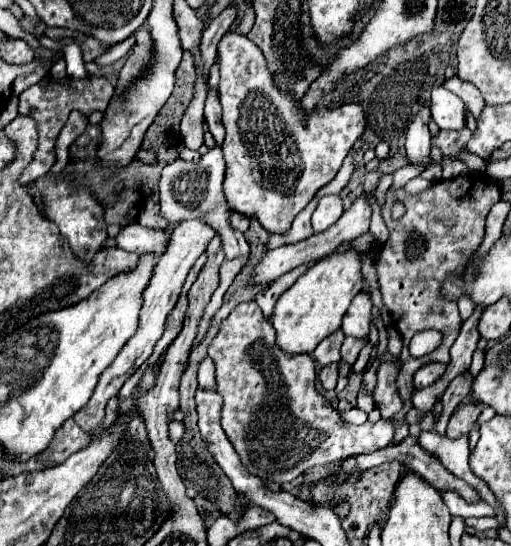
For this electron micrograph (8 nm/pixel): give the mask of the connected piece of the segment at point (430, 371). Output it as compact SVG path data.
M426 364L426 366L422 366L414 374L414 386L420 390L420 388L426 388L426 386L434 384L434 380L438 380L444 370L446 370L444 364Z

